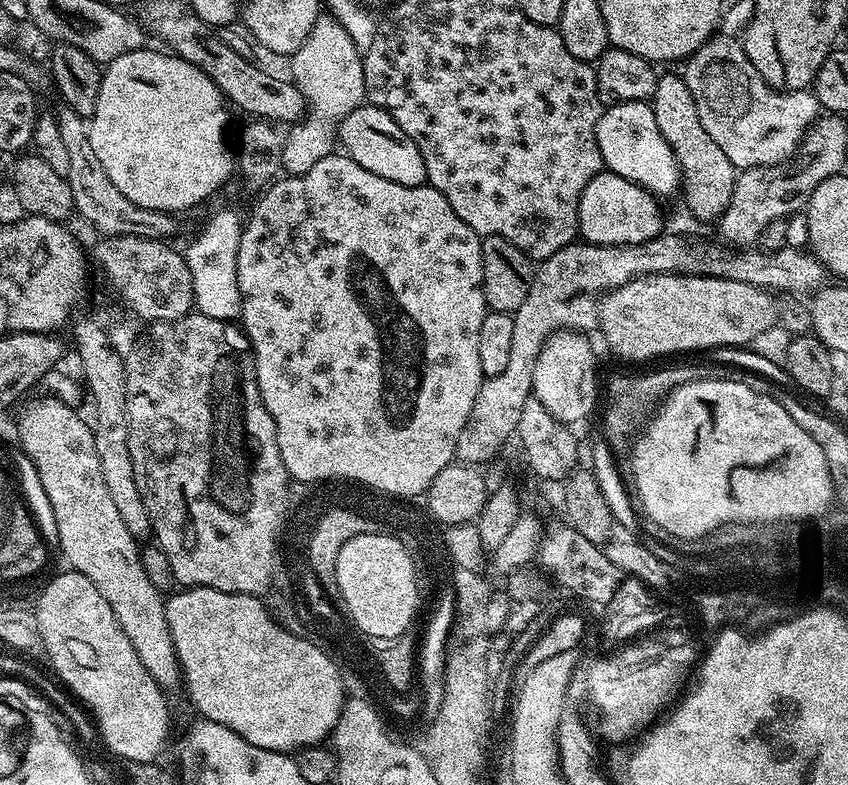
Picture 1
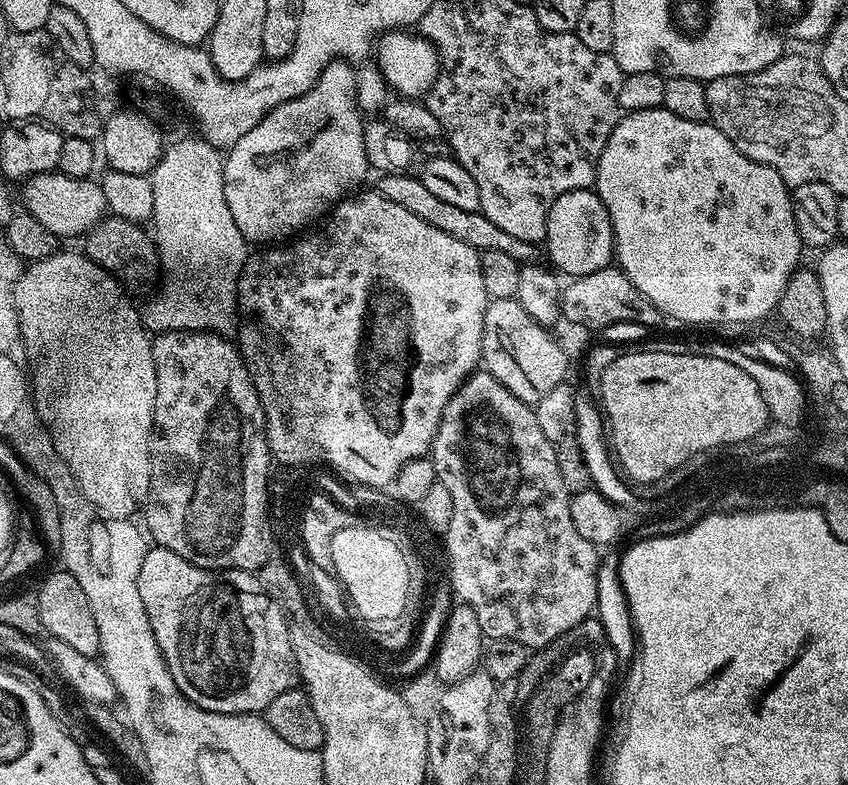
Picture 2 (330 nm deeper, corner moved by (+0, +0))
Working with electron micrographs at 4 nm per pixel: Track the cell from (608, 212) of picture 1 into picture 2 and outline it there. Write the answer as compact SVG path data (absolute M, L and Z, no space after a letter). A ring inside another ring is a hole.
M579 188L559 196L548 211L543 243L548 244L551 267L565 277L594 274L594 270L609 267L614 260L612 223L599 194L592 188Z

